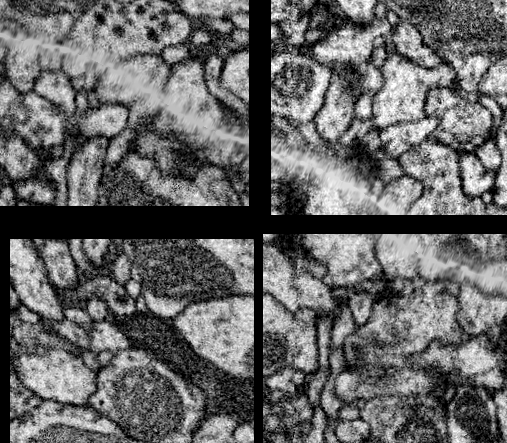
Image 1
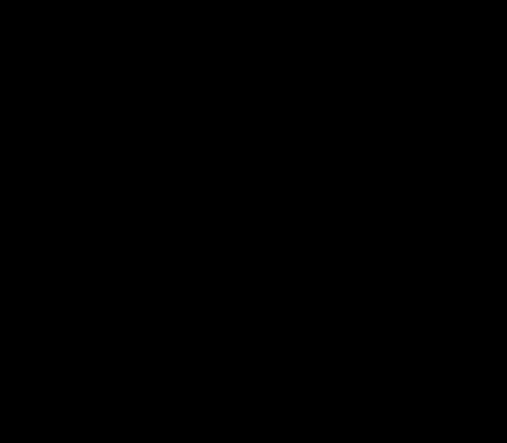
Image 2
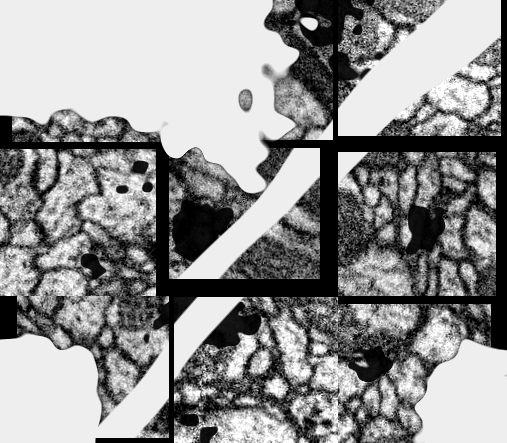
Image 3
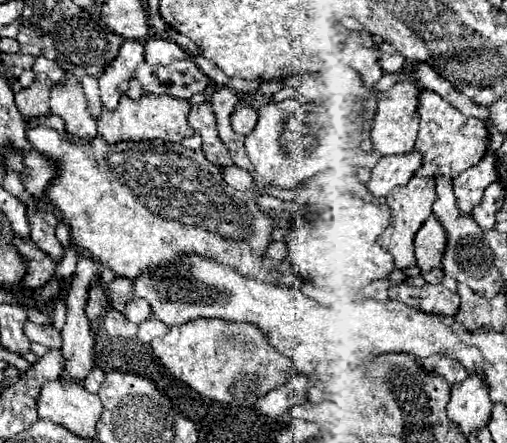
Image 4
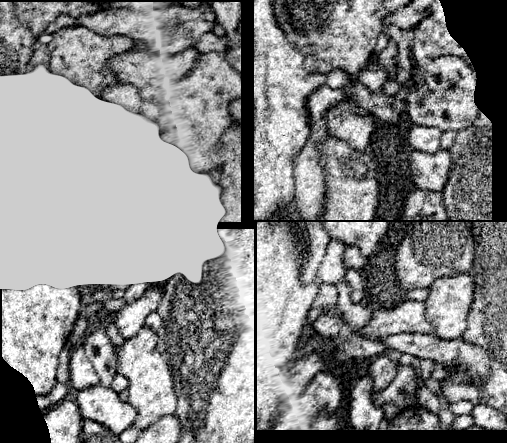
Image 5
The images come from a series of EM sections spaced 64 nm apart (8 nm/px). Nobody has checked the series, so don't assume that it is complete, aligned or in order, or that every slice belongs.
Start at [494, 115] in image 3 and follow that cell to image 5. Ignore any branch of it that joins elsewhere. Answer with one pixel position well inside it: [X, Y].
[456, 352]

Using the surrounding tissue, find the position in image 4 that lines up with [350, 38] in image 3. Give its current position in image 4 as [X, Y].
[136, 417]

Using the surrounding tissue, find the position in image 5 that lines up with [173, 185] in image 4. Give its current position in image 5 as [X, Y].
[204, 322]

